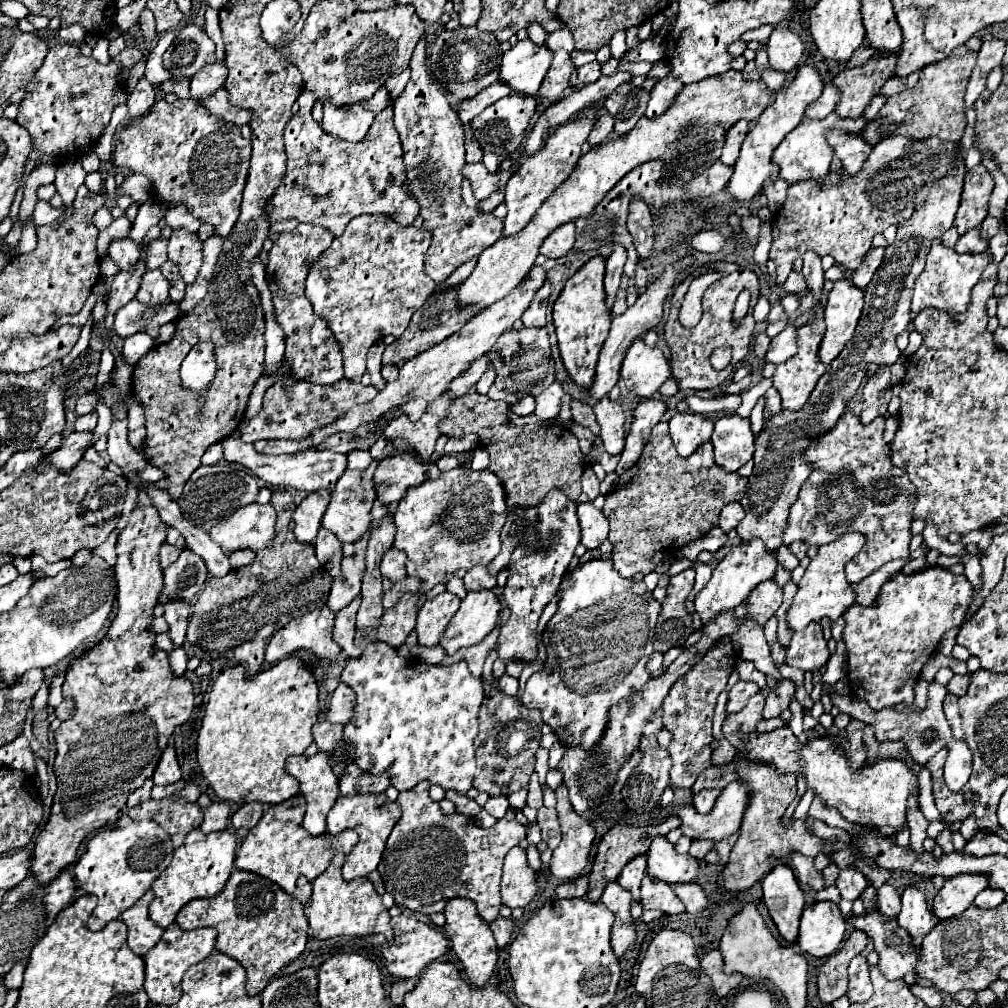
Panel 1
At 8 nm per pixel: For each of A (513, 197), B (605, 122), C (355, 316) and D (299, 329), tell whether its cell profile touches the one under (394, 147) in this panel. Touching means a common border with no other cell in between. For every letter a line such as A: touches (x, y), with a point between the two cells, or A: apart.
A: apart
B: apart
C: touches (373, 214)
D: touches (319, 226)

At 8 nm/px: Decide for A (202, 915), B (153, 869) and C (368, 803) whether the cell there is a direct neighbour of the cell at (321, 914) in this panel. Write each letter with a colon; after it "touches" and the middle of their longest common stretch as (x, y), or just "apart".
A: touches (304, 910)
B: apart
C: touches (343, 877)

